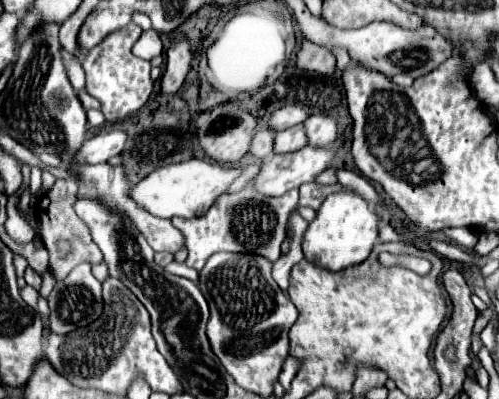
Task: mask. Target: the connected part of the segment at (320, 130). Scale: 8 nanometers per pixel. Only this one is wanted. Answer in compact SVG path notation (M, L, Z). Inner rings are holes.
M313 114L305 120L305 130L309 134L309 144L329 146L337 138L337 120L327 114Z

